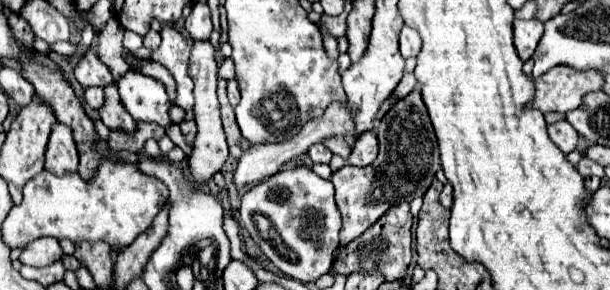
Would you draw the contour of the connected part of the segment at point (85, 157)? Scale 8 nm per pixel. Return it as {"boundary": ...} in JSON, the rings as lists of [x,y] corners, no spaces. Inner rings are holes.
{"boundary":[[[27,56],[21,58],[21,66],[23,66],[23,76],[35,86],[39,98],[41,98],[43,102],[47,102],[47,104],[53,108],[53,112],[55,112],[55,116],[57,116],[59,122],[67,124],[67,126],[73,130],[75,142],[77,142],[77,148],[79,148],[79,156],[81,156],[81,160],[79,160],[79,174],[81,174],[81,178],[85,178],[85,180],[91,178],[93,172],[95,172],[95,168],[103,162],[103,158],[101,158],[101,156],[95,152],[95,148],[93,148],[95,128],[93,128],[93,120],[85,114],[85,110],[83,110],[83,106],[81,106],[81,100],[75,96],[73,88],[71,88],[59,74],[53,74],[53,72],[49,72],[49,70],[45,70],[45,68],[41,68],[41,66],[33,64],[33,62],[29,62]]]}

